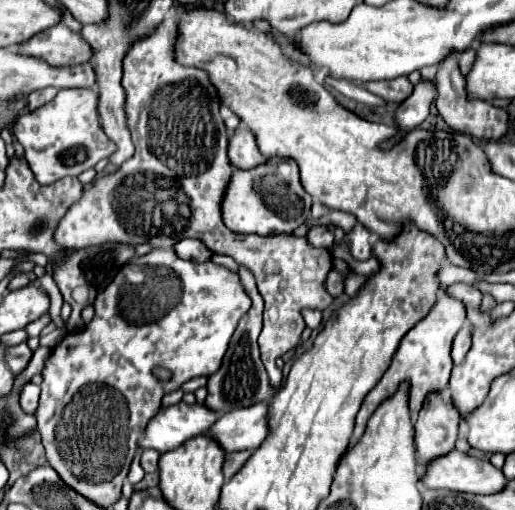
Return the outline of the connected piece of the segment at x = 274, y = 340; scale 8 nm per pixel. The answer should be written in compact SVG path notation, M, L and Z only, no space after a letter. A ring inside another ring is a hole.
M167 17L159 23L157 31L147 39L135 43L123 61L123 89L127 93L125 113L127 127L131 131L131 139L135 145L135 155L127 159L115 173L105 173L101 179L93 181L93 187L83 191L83 197L71 205L65 213L63 221L59 221L55 229L55 243L67 249L83 249L103 243L127 243L139 245L149 243L151 249L163 247L171 249L181 239L199 239L207 245L209 251L219 255L233 257L239 265L251 269L257 279L257 289L261 291L263 283L263 331L259 335L261 361L267 369L271 385L279 390L283 375L276 365L277 357L285 351L293 349L301 343L301 333L305 329L305 321L301 317L301 309L325 309L331 305L331 295L325 291L323 283L327 273L333 267L333 257L329 249L315 249L307 245L305 237L297 235L239 235L229 231L221 219L221 199L225 187L231 177L231 163L227 159L227 131L223 119L219 115L221 103L215 87L209 83L205 71L195 67L183 67L175 63L173 49L177 43L177 17Z

